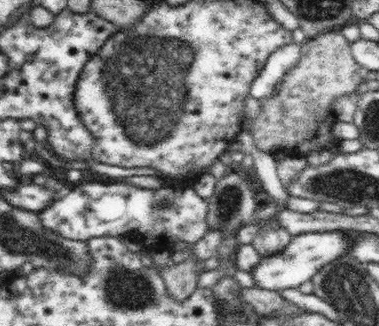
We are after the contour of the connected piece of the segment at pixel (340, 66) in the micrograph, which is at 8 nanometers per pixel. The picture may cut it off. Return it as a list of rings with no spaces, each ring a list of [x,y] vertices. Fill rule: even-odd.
[[[339,29],[320,34],[315,38],[307,39],[304,43],[302,43],[301,54],[302,57],[300,58],[300,61],[297,63],[297,66],[293,67],[293,69],[291,69],[282,78],[281,83],[276,85],[275,93],[271,97],[261,100],[261,113],[259,113],[257,117],[253,118],[251,120],[251,124],[249,124],[246,127],[253,137],[255,147],[257,147],[259,151],[263,151],[263,153],[265,154],[275,154],[276,151],[285,151],[285,154],[287,155],[298,155],[298,156],[301,155],[301,157],[304,157],[307,152],[309,152],[310,154],[312,151],[315,151],[315,149],[317,148],[331,149],[331,147],[333,147],[333,144],[335,144],[339,139],[333,136],[333,132],[329,132],[330,126],[333,125],[333,123],[335,122],[335,116],[333,116],[334,100],[336,98],[341,98],[342,96],[351,96],[354,92],[358,91],[358,88],[362,83],[362,78],[360,73],[361,67],[357,64],[357,62],[355,62],[355,59],[353,58],[351,44],[349,44],[349,41],[345,40],[342,31]],[[317,132],[321,135],[321,141],[320,141],[321,145],[317,145],[317,147],[313,149],[313,145],[305,145],[305,143],[303,143],[303,140],[311,138]]]

